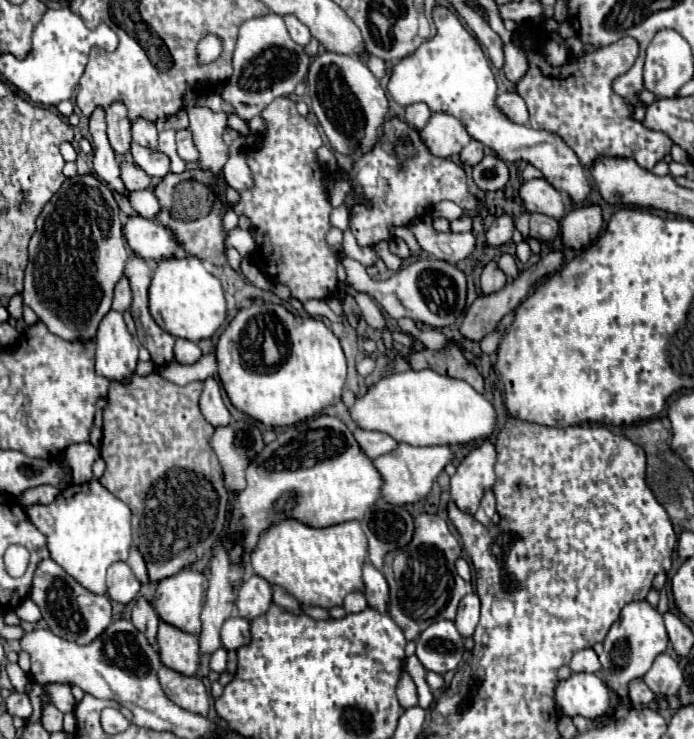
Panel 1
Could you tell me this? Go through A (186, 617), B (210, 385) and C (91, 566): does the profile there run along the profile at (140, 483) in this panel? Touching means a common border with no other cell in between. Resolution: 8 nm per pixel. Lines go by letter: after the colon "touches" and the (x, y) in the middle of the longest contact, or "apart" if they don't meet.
A: touches (173, 575)
B: touches (199, 406)
C: touches (123, 503)

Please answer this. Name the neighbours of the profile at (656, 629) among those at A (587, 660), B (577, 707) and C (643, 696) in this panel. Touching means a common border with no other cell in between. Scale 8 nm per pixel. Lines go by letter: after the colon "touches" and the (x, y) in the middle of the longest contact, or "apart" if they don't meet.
A: touches (600, 664)
B: touches (606, 684)
C: touches (627, 686)

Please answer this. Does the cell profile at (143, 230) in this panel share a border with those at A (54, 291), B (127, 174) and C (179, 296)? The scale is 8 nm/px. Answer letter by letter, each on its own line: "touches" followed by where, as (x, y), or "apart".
A: touches (124, 237)
B: apart
C: touches (166, 258)

